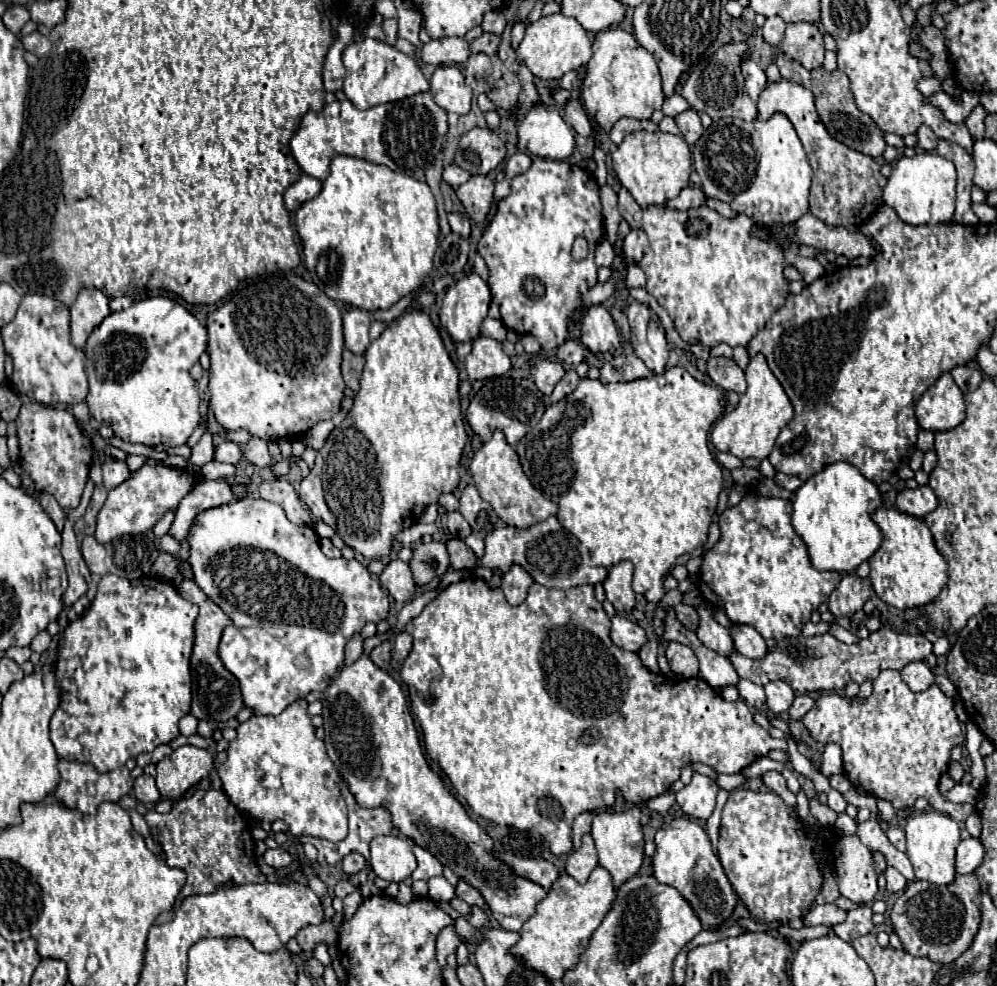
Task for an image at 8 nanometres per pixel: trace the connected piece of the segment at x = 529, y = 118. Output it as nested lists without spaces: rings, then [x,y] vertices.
[[[535,103],[517,123],[519,149],[543,159],[565,161],[573,155],[573,129],[563,121],[555,105]]]

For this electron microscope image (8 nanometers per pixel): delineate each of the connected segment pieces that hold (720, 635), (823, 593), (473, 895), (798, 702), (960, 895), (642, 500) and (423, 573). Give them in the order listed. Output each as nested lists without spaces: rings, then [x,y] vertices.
[[[707,603],[697,605],[697,613],[699,613],[699,627],[697,627],[697,637],[699,641],[717,651],[719,655],[731,655],[733,653],[733,639],[729,635],[729,629],[721,627],[715,619],[713,619],[713,609]]]
[[[747,493],[739,505],[725,509],[719,517],[721,539],[711,551],[705,553],[701,565],[701,583],[719,597],[721,607],[733,623],[743,623],[755,627],[765,639],[795,637],[801,633],[803,623],[811,619],[811,613],[827,601],[835,585],[839,585],[841,575],[835,571],[815,571],[809,563],[807,549],[803,541],[791,527],[793,503],[777,497],[763,497],[759,493]]]
[[[459,881],[457,887],[455,887],[455,893],[457,893],[459,899],[467,901],[471,907],[475,905],[475,907],[481,907],[483,909],[487,905],[485,899],[483,899],[483,895],[479,893],[479,889],[475,889],[473,885],[467,885],[467,881]]]
[[[797,695],[793,705],[791,705],[791,709],[789,709],[791,721],[801,721],[805,717],[805,713],[813,707],[813,703],[815,703],[813,697],[809,697],[809,695]]]
[[[957,875],[949,885],[929,885],[927,881],[913,881],[891,909],[893,931],[903,941],[907,953],[917,957],[929,957],[937,963],[951,963],[963,951],[967,951],[977,935],[981,911],[979,911],[979,881],[971,875]]]
[[[673,367],[667,369],[663,375],[655,375],[655,377],[647,377],[647,379],[637,379],[637,381],[629,381],[629,383],[611,383],[611,385],[603,385],[599,379],[591,381],[591,379],[581,379],[581,383],[577,385],[577,389],[567,395],[565,399],[549,405],[541,417],[541,421],[535,425],[535,429],[531,429],[515,447],[521,467],[527,475],[527,479],[535,485],[535,489],[539,489],[547,499],[555,501],[559,505],[559,513],[557,519],[559,523],[571,533],[575,535],[591,553],[591,563],[593,565],[601,565],[601,567],[611,567],[617,561],[631,561],[635,565],[635,573],[633,573],[633,591],[635,593],[643,593],[647,601],[653,603],[661,603],[663,601],[663,579],[667,577],[667,573],[675,567],[675,565],[685,565],[691,557],[697,557],[703,553],[703,545],[707,541],[709,535],[709,525],[711,525],[711,517],[715,513],[717,507],[717,497],[721,493],[721,483],[723,483],[723,473],[721,473],[721,465],[715,461],[713,453],[709,451],[709,443],[707,443],[707,435],[711,425],[723,415],[725,411],[725,397],[723,393],[707,383],[701,383],[697,379],[693,379],[683,367]]]
[[[431,541],[431,543],[417,543],[413,547],[413,557],[409,561],[415,585],[423,587],[433,583],[435,579],[443,577],[449,569],[449,553],[445,543]]]

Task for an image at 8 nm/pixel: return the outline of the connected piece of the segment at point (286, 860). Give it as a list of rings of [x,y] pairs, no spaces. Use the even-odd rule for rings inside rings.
[[[277,847],[277,849],[267,849],[265,855],[263,855],[263,859],[265,859],[265,863],[267,863],[269,867],[273,867],[273,869],[285,869],[285,867],[289,867],[289,865],[293,863],[291,855],[289,855],[285,849],[281,849],[281,847]]]

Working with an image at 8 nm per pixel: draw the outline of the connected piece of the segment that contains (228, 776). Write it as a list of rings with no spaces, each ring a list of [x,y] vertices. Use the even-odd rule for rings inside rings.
[[[305,699],[291,703],[281,715],[253,715],[249,721],[241,723],[237,727],[237,737],[229,743],[227,761],[219,767],[219,777],[231,803],[245,809],[255,819],[269,823],[283,819],[295,837],[311,835],[327,841],[347,837],[347,805],[339,791],[339,773],[327,755],[325,743],[315,735]],[[263,753],[269,753],[281,767],[291,767],[291,787],[271,791],[259,785],[257,759]]]

